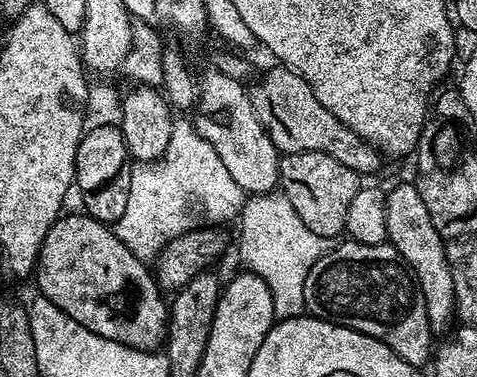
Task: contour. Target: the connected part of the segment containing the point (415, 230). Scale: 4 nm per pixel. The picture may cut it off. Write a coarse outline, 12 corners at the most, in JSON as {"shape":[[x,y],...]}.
{"shape":[[415,182],[384,196],[387,242],[433,332],[456,315],[448,248]]}

